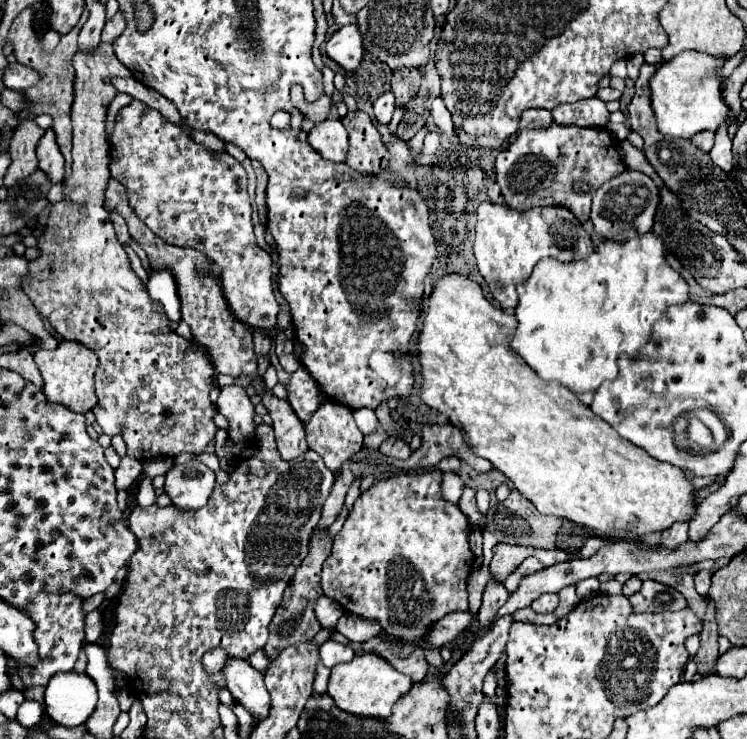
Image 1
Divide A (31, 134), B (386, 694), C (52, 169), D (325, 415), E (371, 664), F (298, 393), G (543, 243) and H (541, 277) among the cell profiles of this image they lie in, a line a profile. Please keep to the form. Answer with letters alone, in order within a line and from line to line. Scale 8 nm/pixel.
A
B E
C
D
F
G
H

